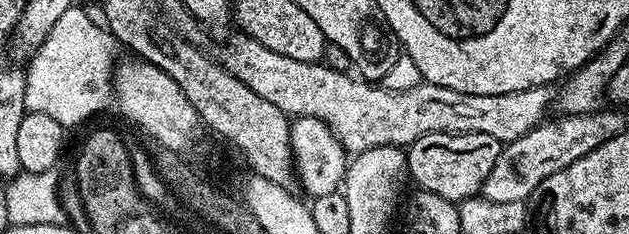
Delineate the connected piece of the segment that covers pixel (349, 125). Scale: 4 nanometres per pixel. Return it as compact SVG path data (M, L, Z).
M226 23L211 24L209 26L211 29L207 28L204 33L206 41L208 39L212 44L218 45L219 53L216 54L216 57L222 68L241 83L250 87L256 95L272 103L287 115L319 117L335 126L343 124L342 133L340 129L340 140L343 148L352 155L360 154L376 145L409 147L416 139L429 133L479 133L480 135L492 135L492 139L509 143L520 139L531 128L539 124L542 119L540 118L542 111L545 109L549 97L550 100L552 97L552 93L549 93L551 90L544 85L504 95L468 95L460 91L452 91L448 87L429 83L421 83L408 91L390 92L377 84L367 84L362 79L353 81L349 72L331 69L325 63L300 62L299 59L277 54L270 51L268 47L262 46L257 39L249 37L248 34L234 27L229 29L228 26L222 24Z

